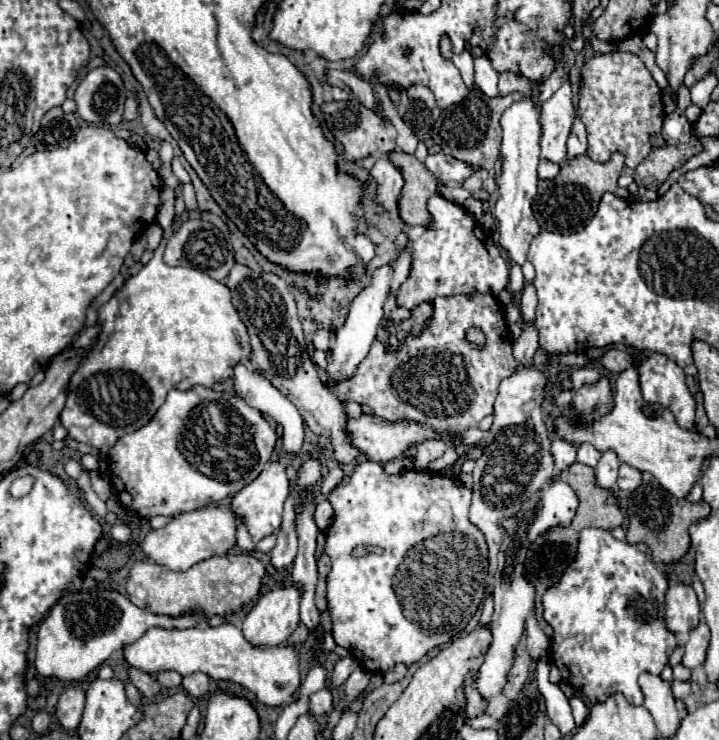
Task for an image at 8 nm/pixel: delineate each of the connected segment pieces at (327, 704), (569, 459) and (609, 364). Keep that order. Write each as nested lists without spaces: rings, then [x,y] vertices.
[[[322,688],[310,694],[310,716],[328,716],[334,710],[334,696],[330,688]]]
[[[556,438],[552,442],[552,456],[554,456],[556,468],[566,470],[568,466],[572,466],[576,462],[576,446],[572,442],[568,442],[568,440]]]
[[[612,348],[612,350],[606,350],[606,352],[604,352],[600,364],[602,364],[604,368],[612,370],[612,372],[624,372],[626,368],[630,368],[630,366],[634,364],[634,360],[632,360],[630,354]]]

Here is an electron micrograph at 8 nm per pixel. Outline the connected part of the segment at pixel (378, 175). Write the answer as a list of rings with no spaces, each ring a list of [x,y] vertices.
[[[380,158],[376,160],[370,174],[378,182],[378,202],[382,202],[386,210],[392,208],[398,202],[398,194],[404,188],[404,178],[400,170],[392,164],[390,158]]]

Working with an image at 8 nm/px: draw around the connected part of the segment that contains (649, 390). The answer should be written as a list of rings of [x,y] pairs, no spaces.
[[[650,354],[648,360],[638,366],[638,374],[644,400],[670,408],[678,424],[690,430],[694,426],[694,398],[686,386],[682,368],[662,354]]]

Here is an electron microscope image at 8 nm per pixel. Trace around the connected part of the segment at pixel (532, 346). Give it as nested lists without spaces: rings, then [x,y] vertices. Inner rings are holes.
[[[524,320],[522,322],[522,336],[514,340],[514,356],[522,364],[530,364],[534,352],[538,350],[538,330],[534,320]]]

